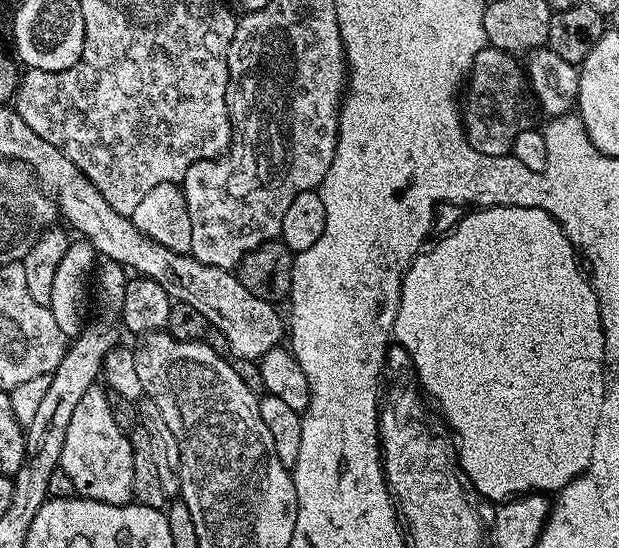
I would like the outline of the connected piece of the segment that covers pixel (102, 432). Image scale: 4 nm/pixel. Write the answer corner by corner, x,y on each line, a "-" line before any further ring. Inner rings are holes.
96,384
89,388
89,392
85,392
85,396
81,396
73,417
69,419
69,432
65,432
65,448
61,448
59,467
73,480
73,488
78,497
126,506
133,499
133,448
128,431
121,429
117,420
113,420
107,395
108,391
102,385

